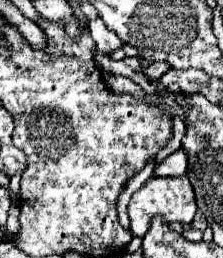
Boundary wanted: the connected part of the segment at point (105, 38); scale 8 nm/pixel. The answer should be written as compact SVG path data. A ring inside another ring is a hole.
M101 18L89 22L89 30L91 30L91 38L95 40L97 44L97 52L99 54L105 54L105 56L111 56L115 50L123 48L123 42L117 38L115 32L107 30L105 22Z

